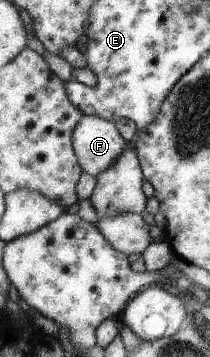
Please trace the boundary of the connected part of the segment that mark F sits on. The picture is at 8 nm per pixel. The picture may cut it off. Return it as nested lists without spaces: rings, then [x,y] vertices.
[[[84,115],[74,135],[74,144],[85,172],[99,178],[126,152],[129,141],[117,121]]]

